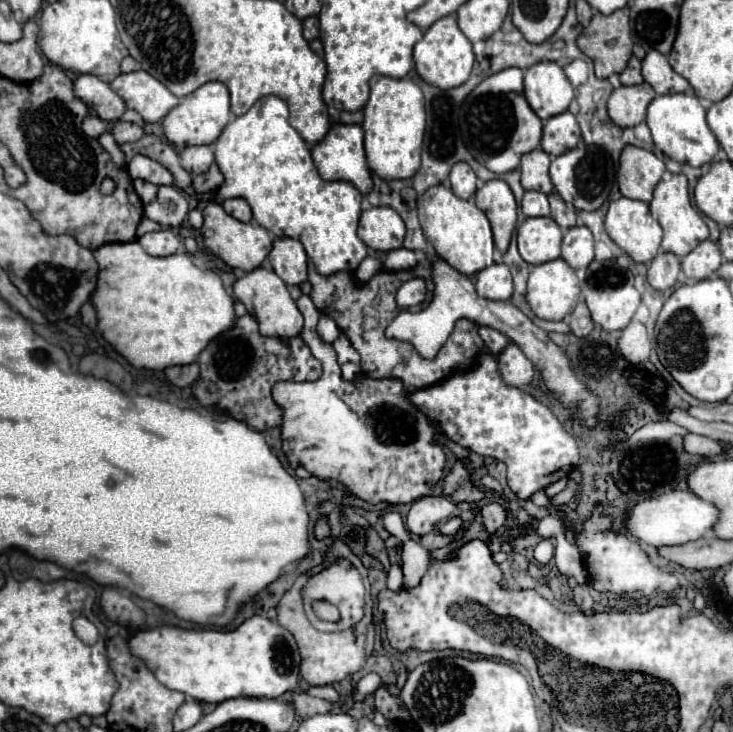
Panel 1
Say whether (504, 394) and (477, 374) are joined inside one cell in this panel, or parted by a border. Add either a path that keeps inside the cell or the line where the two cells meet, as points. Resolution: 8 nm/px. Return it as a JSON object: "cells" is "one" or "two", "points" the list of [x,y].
{"cells":"one","points":[[498,393]]}

